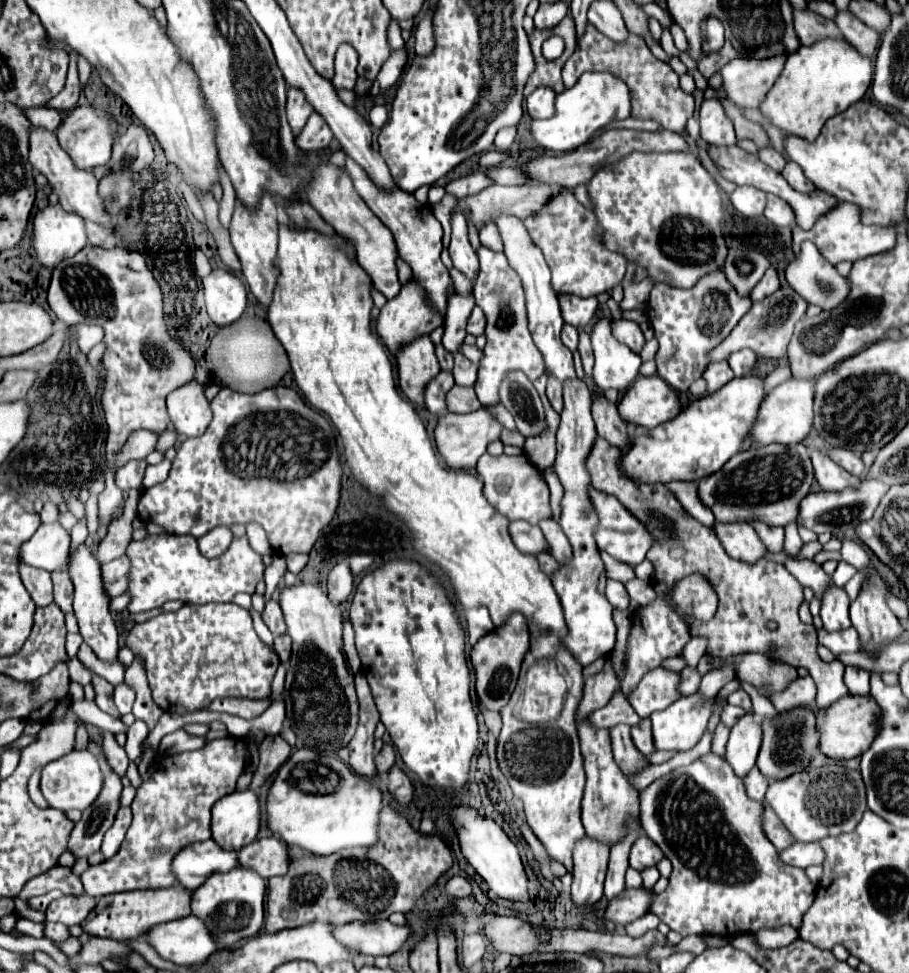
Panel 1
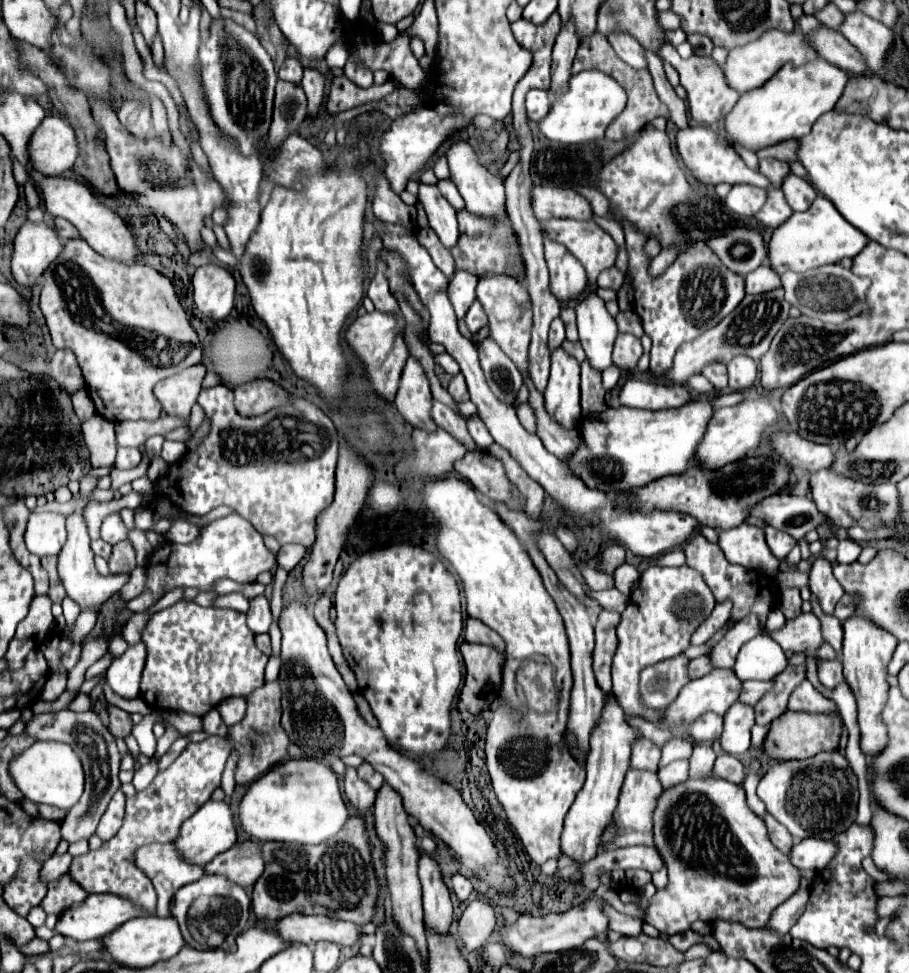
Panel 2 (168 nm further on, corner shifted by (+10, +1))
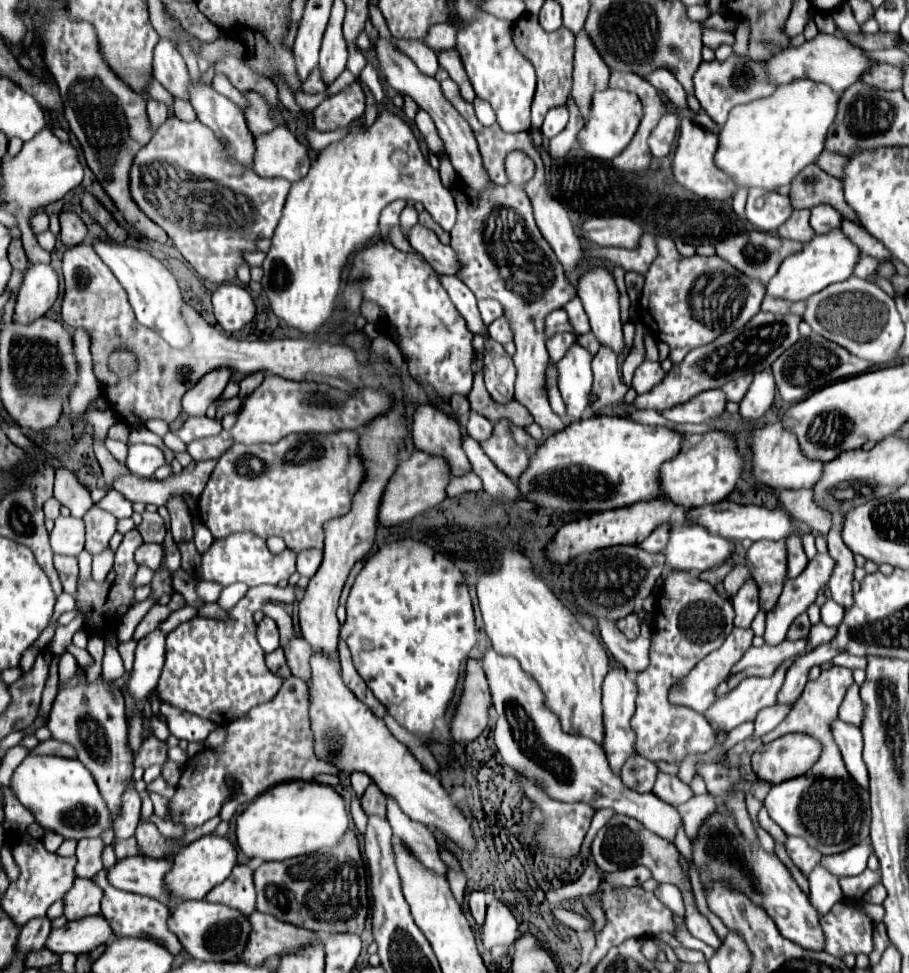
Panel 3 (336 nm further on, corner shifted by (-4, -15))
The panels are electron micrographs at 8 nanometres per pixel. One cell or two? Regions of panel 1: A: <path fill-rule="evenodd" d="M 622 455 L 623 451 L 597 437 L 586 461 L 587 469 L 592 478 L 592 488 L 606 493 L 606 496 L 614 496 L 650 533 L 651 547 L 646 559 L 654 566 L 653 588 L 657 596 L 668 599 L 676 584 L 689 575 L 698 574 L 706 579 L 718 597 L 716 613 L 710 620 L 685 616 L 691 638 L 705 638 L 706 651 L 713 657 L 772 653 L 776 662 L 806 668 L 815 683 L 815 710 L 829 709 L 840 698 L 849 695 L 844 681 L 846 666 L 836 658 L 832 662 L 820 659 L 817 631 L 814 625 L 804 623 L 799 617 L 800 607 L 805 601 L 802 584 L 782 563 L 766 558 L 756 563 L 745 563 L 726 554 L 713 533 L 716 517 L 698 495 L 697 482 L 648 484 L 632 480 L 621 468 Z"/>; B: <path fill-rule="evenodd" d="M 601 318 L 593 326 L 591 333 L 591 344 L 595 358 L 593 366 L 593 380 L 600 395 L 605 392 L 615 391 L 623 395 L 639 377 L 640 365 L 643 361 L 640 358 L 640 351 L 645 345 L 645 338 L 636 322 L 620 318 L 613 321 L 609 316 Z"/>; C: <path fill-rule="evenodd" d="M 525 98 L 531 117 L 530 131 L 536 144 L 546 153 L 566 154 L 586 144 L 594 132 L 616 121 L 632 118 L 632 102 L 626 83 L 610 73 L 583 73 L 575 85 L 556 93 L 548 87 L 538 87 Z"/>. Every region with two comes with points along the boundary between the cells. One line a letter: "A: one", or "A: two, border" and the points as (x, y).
A: two, border (667, 484), (668, 490), (690, 515), (712, 528)
B: two, border (612, 319), (610, 321), (611, 334), (638, 353)
C: two, border (557, 94), (554, 98), (554, 111), (551, 115), (545, 118), (531, 119)

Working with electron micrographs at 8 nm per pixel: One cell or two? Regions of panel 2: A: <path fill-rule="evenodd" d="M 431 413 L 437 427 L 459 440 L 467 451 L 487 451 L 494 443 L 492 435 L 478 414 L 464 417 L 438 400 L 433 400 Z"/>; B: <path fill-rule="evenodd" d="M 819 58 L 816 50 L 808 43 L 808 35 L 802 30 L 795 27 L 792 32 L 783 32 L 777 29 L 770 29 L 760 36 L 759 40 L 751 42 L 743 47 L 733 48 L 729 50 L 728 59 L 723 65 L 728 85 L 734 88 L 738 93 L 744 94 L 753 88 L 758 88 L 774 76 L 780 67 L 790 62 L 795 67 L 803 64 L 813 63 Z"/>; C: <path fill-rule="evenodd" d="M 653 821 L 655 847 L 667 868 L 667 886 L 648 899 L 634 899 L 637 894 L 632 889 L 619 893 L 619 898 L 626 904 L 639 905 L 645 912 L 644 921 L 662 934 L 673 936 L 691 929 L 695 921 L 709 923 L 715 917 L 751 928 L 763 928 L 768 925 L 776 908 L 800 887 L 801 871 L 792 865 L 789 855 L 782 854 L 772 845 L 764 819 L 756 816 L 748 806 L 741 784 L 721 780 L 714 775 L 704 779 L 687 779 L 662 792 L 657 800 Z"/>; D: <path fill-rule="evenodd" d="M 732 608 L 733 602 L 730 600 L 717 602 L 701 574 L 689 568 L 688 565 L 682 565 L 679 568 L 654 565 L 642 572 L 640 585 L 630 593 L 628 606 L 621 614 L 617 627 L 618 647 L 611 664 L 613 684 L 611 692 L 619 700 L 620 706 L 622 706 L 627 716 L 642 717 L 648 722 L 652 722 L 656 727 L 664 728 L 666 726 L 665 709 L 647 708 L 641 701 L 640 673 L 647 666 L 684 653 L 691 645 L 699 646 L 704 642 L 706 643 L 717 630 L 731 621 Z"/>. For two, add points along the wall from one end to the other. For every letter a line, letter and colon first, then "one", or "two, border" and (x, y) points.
A: two, border (465, 417), (469, 436), (479, 449)
B: one
C: one
D: two, border (717, 602), (709, 615), (693, 632), (690, 639), (691, 644)

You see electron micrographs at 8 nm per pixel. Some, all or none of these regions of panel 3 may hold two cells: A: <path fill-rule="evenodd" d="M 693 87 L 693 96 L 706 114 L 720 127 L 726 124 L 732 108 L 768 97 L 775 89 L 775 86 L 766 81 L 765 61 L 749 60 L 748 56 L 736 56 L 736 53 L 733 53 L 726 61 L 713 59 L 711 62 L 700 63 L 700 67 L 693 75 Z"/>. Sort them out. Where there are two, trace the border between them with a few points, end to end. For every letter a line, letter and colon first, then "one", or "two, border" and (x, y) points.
A: one

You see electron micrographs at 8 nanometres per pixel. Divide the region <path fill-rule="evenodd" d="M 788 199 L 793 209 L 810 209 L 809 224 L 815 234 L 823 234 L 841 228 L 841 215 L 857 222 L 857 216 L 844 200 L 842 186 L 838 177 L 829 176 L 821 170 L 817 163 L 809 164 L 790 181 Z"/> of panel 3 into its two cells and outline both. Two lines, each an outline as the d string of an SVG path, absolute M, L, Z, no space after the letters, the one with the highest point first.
M817 163L809 164L790 181L788 199L793 209L811 209L822 204L857 222L857 216L844 200L838 177L829 176Z
M826 204L815 206L810 209L809 224L815 234L823 234L834 228L841 228L841 212Z

